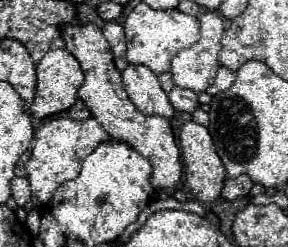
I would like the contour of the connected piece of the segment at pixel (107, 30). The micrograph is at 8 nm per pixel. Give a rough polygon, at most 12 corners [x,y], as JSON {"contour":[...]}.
{"contour":[[106,22],[102,28],[116,54],[118,70],[128,66],[126,36],[120,22]]}

